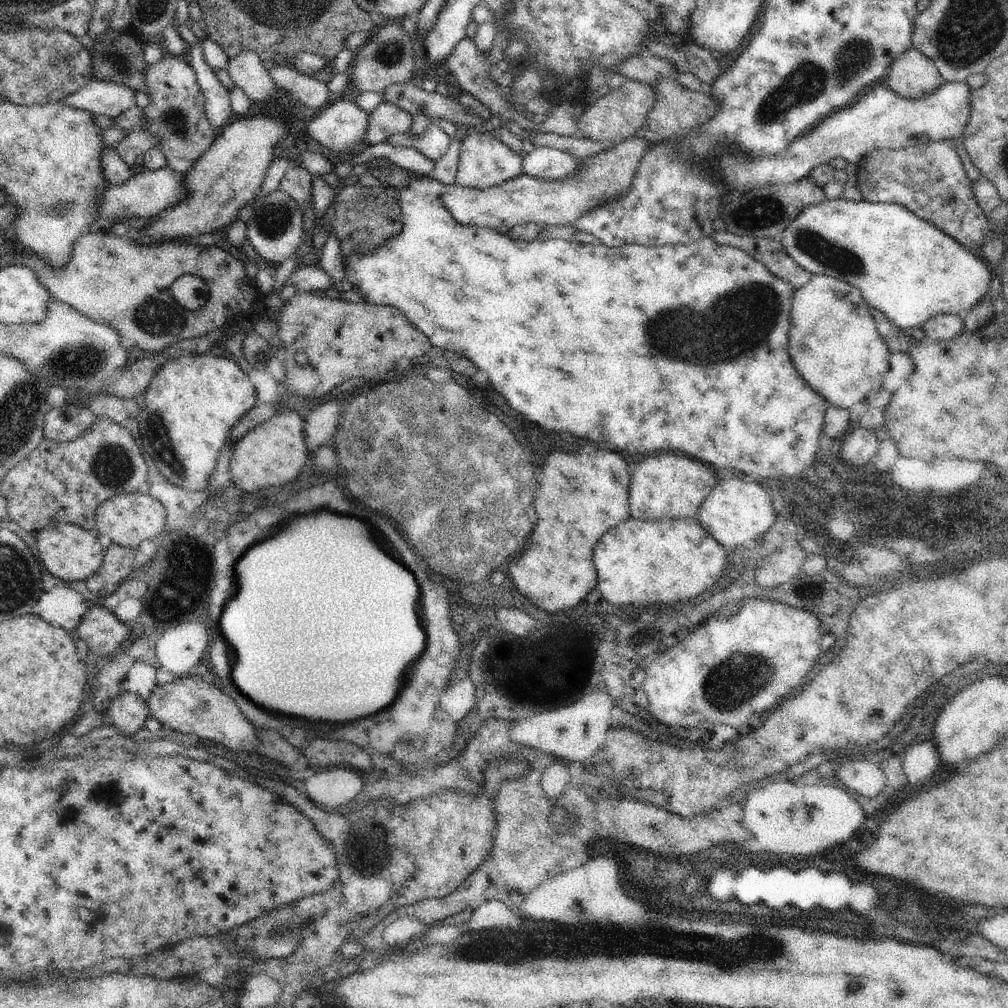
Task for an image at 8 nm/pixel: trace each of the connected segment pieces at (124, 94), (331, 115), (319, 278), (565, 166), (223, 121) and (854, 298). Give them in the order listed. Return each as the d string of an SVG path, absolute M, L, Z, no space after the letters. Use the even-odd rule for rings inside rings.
M90 80L76 92L65 96L61 102L56 103L79 111L88 111L96 116L102 114L102 116L110 116L114 119L136 106L135 92L124 85Z
M340 100L333 105L329 105L308 124L307 128L312 138L316 139L322 146L326 146L328 150L332 150L332 152L336 152L340 157L343 157L343 162L333 167L338 179L351 178L356 156L364 152L367 147L373 146L365 141L369 129L369 116L353 102ZM351 159L353 159L353 162L350 161Z
M307 266L297 268L286 280L288 286L296 286L297 292L310 293L327 288L337 288L338 290L348 291L353 288L347 278L340 282L335 282L319 266Z
M536 147L528 154L522 154L523 174L543 181L563 179L579 171L582 160L567 152L550 147Z
M196 39L194 44L189 45L190 64L196 73L198 84L206 97L205 113L210 124L221 131L225 125L233 119L234 112L230 107L228 89L218 81L215 72L204 61L203 40Z
M813 274L793 294L788 354L804 382L825 397L828 404L841 409L866 401L871 390L880 390L890 370L886 358L890 350L880 337L861 292L846 281Z

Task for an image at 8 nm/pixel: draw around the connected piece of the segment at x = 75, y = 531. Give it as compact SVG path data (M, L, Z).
M61 523L44 528L36 536L40 562L48 569L48 572L52 573L52 576L73 585L77 581L88 580L98 572L105 551L95 532L84 530L70 523Z

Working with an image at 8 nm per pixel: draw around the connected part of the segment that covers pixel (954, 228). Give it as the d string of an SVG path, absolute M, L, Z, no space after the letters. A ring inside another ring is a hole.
M949 140L903 151L872 149L858 164L857 187L864 201L904 205L922 220L935 225L964 248L978 250L993 230L984 210L975 201L972 181L966 175Z

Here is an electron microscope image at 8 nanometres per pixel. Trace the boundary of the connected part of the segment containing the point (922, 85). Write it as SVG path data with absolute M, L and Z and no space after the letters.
M908 49L892 64L886 86L898 96L917 101L944 84L936 65L919 50Z

